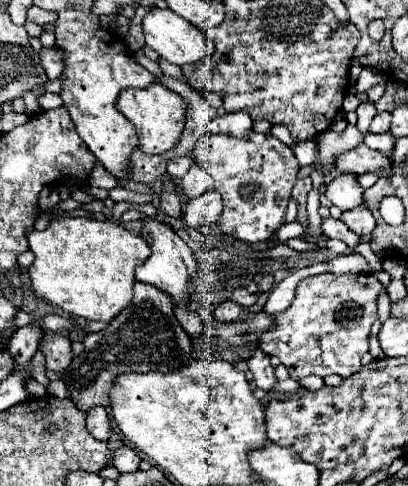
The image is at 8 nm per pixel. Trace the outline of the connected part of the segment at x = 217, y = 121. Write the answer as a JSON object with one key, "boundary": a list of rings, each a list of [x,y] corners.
{"boundary":[[[235,112],[235,114],[223,114],[223,116],[215,116],[209,122],[209,132],[215,134],[227,134],[233,138],[243,138],[251,132],[253,120],[243,114],[243,112]]]}

